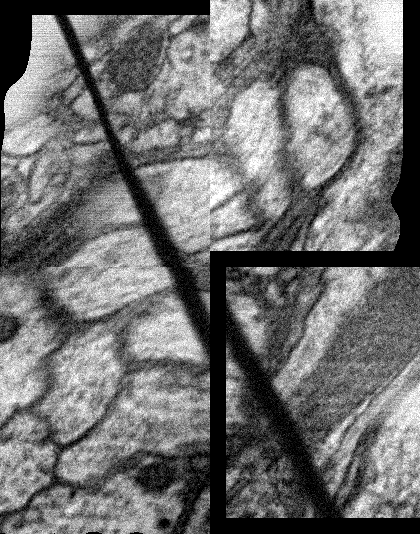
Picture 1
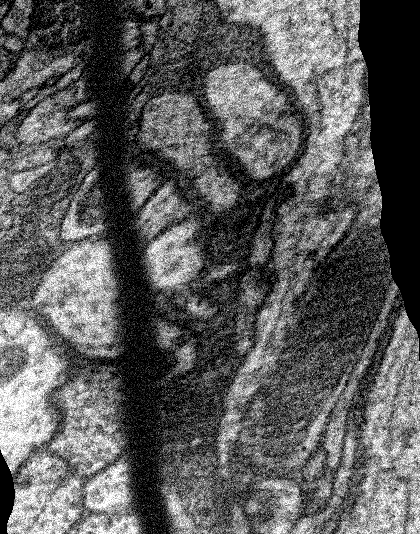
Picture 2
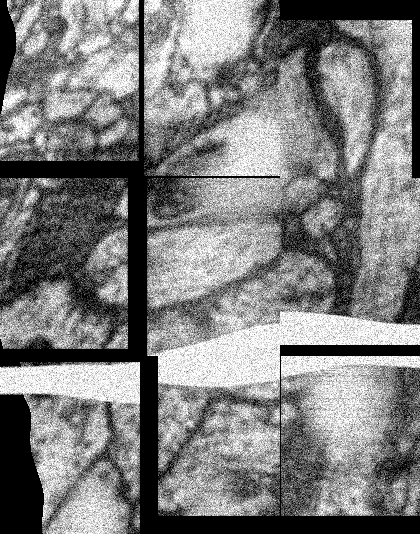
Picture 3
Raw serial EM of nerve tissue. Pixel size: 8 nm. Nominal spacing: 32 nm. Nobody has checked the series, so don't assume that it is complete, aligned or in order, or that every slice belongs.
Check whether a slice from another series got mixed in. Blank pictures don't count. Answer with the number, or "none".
none

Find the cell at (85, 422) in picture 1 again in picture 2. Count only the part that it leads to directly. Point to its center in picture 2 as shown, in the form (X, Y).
(101, 417)

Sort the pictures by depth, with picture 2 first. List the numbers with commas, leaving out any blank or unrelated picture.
2, 1, 3

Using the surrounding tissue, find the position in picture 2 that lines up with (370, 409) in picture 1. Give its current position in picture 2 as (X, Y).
(348, 387)

